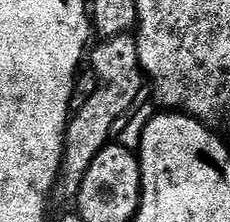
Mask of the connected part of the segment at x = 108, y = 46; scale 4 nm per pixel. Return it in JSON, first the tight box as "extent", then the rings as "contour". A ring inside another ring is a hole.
{"extent":[58,34,146,201],"contour":[[[135,34],[110,37],[97,44],[97,47],[95,44],[90,51],[90,65],[96,70],[94,97],[90,97],[86,105],[75,108],[68,121],[68,131],[64,135],[64,159],[60,163],[58,195],[68,201],[75,200],[86,177],[86,169],[94,165],[94,157],[98,157],[98,153],[108,146],[113,138],[114,121],[131,112],[140,90],[143,87],[145,90],[146,87],[146,76],[140,69],[140,54]]]}

